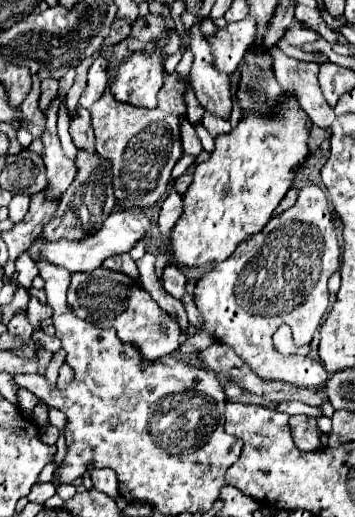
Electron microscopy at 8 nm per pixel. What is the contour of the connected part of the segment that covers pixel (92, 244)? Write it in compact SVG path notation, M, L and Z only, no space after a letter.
M114 210L104 220L102 228L98 232L94 232L92 236L86 236L82 240L60 238L56 242L46 242L44 248L40 248L40 258L48 260L50 264L56 264L60 268L68 268L70 274L74 274L74 272L92 272L96 268L100 268L106 258L130 252L134 248L134 244L144 238L148 228L150 228L150 220L148 220L146 212L120 212L120 210Z

